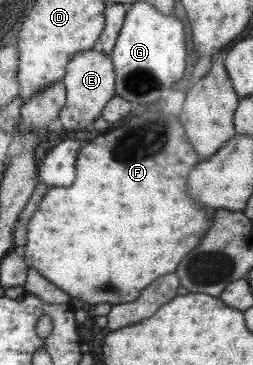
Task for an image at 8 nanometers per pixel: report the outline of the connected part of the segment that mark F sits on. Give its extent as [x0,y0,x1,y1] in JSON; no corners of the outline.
[23,109,217,304]

